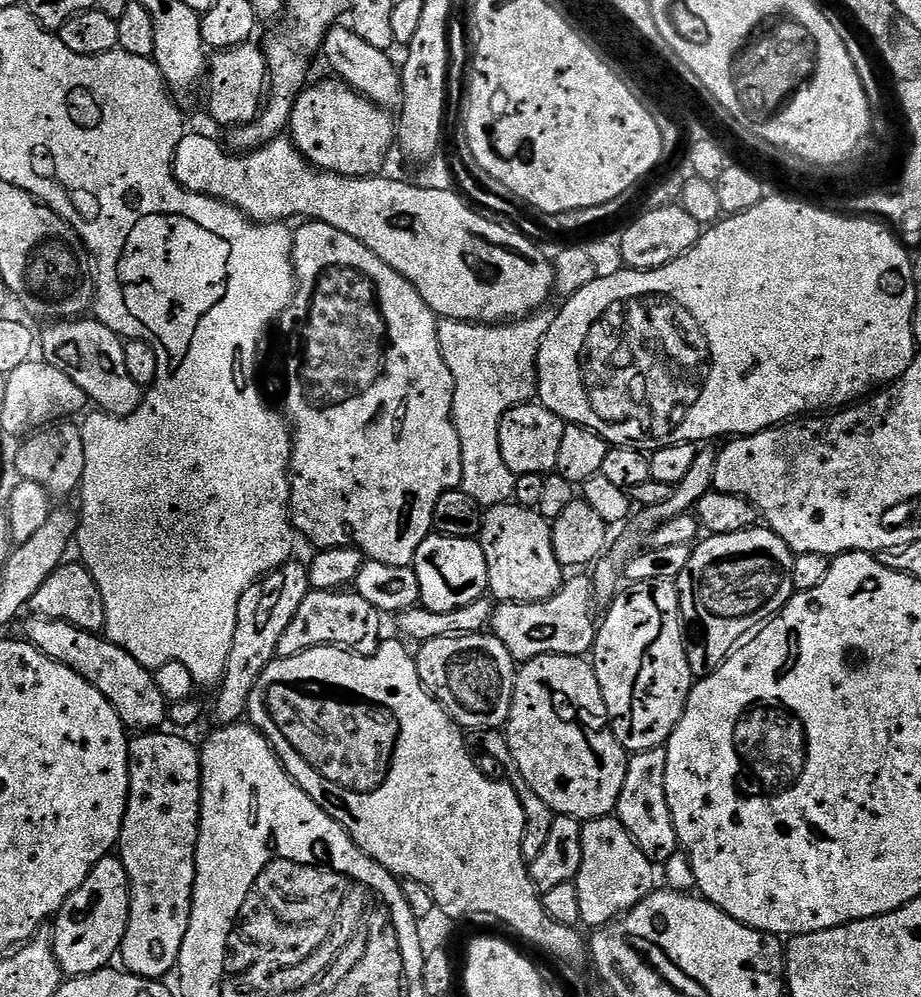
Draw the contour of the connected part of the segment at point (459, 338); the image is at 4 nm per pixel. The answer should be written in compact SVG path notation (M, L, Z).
M537 310L531 316L525 316L519 320L505 322L503 324L470 324L467 320L446 320L441 319L437 323L438 330L438 346L442 350L442 358L446 362L446 366L450 366L450 374L456 383L454 390L454 402L452 403L452 421L458 430L458 442L462 446L462 478L460 479L460 488L466 494L470 494L470 498L474 498L474 502L478 502L481 509L487 510L493 508L496 504L509 503L514 497L514 486L516 485L515 474L510 470L510 466L506 466L505 460L502 459L502 450L498 446L498 426L502 424L502 418L516 404L529 403L528 387L531 389L536 382L536 359L538 358L538 350L540 344L544 340L544 336L550 330L552 325L553 313L548 310Z

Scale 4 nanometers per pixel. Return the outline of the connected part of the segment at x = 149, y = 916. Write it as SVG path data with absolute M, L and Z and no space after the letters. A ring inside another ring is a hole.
M153 730L133 735L128 742L128 805L122 822L122 830L118 841L118 855L126 866L128 885L132 901L130 902L130 914L126 934L120 943L119 959L124 959L123 967L135 976L141 976L147 980L165 979L168 971L175 969L180 963L180 951L182 942L186 938L186 930L190 926L190 914L192 913L192 891L196 881L196 847L198 846L198 834L200 833L200 748L192 745L190 741L183 740L175 731Z

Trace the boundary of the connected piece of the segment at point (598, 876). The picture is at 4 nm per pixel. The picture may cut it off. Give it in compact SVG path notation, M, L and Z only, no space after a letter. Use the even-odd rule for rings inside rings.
M615 815L599 816L582 824L582 866L574 881L578 903L582 909L580 924L588 930L603 928L620 919L638 902L642 902L658 888L658 868L634 842Z

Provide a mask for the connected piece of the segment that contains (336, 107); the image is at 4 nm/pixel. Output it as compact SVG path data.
M339 79L324 80L305 87L292 111L290 139L304 155L304 159L323 172L333 172L339 176L374 176L381 171L388 147L394 144L394 120L385 109L371 104L366 97L358 95Z

